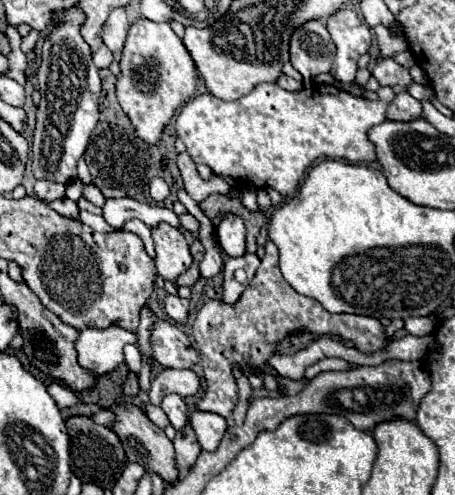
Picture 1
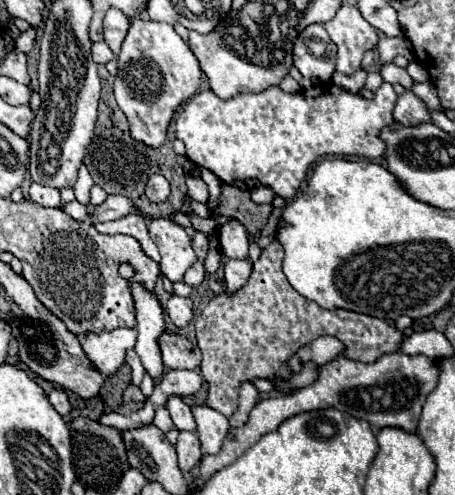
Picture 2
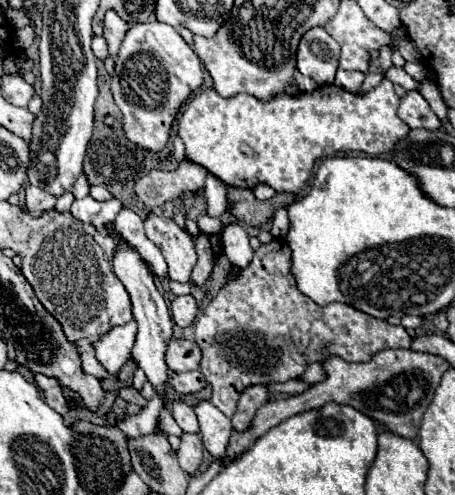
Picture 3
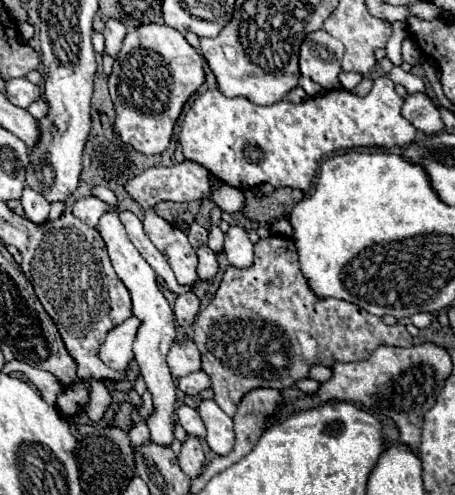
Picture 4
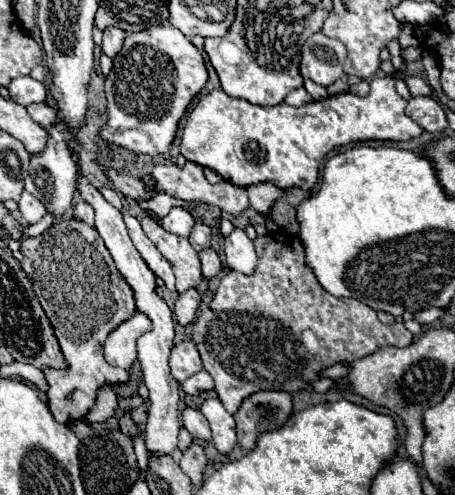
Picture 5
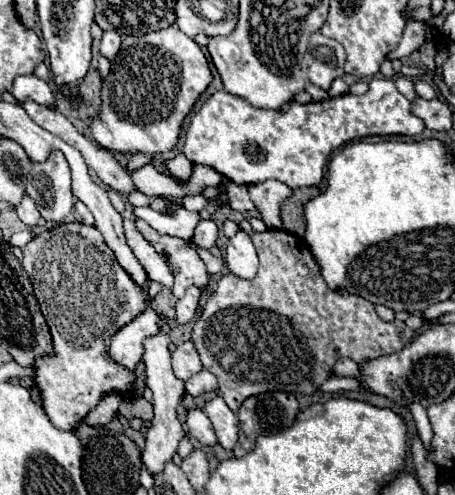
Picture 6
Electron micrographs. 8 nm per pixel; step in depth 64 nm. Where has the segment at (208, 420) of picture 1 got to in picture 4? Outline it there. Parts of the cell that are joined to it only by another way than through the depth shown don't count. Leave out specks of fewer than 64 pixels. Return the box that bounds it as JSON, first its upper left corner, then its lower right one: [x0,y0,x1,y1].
[198,400,234,456]

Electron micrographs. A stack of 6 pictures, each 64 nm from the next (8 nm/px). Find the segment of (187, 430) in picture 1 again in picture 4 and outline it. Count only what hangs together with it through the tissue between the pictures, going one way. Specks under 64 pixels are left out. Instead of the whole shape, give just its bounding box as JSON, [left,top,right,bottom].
[178,436,204,478]

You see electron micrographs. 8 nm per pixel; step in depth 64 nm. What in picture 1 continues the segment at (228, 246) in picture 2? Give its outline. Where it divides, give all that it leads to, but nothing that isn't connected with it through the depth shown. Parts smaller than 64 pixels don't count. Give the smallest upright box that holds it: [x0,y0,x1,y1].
[216,214,246,256]

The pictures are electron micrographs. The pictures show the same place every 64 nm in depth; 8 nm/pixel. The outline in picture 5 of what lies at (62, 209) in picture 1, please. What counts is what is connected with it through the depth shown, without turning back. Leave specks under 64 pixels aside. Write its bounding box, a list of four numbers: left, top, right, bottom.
[74,200,94,226]

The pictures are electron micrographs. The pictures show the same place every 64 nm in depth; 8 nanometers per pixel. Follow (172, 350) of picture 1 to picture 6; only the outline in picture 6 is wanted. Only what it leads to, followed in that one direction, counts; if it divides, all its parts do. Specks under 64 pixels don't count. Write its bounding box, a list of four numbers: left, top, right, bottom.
[172,342,204,380]

